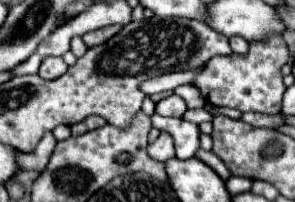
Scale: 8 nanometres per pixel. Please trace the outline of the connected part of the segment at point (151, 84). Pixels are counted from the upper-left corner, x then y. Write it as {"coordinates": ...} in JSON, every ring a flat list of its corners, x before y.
{"coordinates":[[202,68,196,70,184,70,184,72,170,72,170,74,162,74,156,78,150,78,146,82,142,82,142,92,144,94,154,94,154,92,172,92,176,86,180,84,190,84,192,78,200,72]]}

